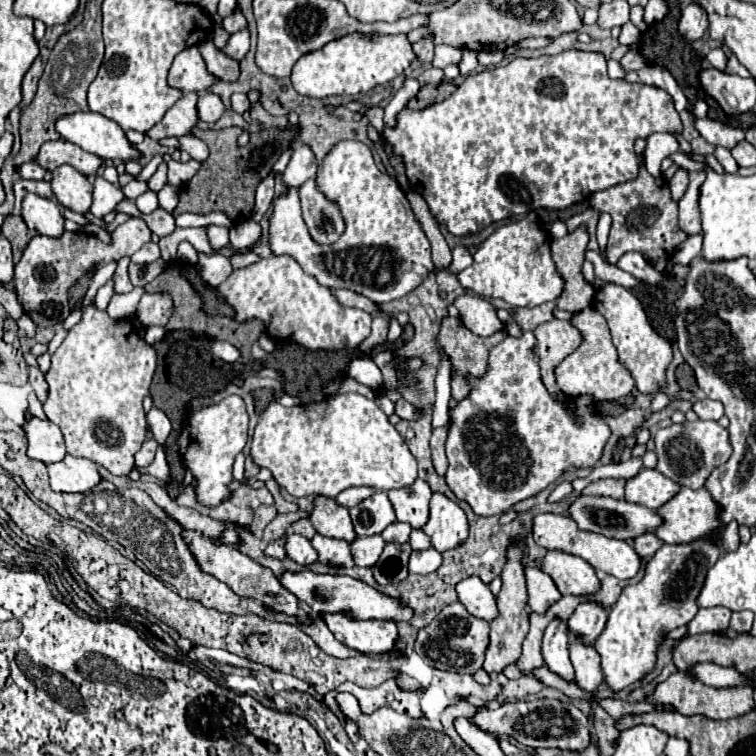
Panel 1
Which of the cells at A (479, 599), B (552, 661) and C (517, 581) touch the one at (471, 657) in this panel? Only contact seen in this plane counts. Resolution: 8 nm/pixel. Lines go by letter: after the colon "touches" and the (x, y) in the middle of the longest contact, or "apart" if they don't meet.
A: touches (471, 613)
B: apart
C: touches (488, 645)

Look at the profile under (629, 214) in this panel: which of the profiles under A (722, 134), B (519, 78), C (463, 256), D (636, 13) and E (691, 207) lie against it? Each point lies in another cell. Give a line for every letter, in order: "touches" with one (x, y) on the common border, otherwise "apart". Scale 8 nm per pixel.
A: apart
B: touches (618, 183)
C: apart
D: apart
E: touches (677, 222)

